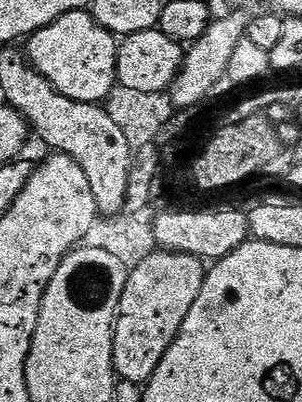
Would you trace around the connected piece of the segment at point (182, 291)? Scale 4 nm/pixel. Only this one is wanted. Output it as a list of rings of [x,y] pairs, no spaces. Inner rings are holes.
[[[160,248],[154,250],[151,256],[147,256],[147,260],[129,270],[129,279],[123,288],[123,296],[117,309],[117,320],[113,324],[113,369],[121,382],[144,384],[153,375],[155,368],[159,368],[159,360],[163,360],[179,328],[183,328],[183,320],[187,320],[191,304],[199,300],[206,273],[206,263],[195,255]]]

